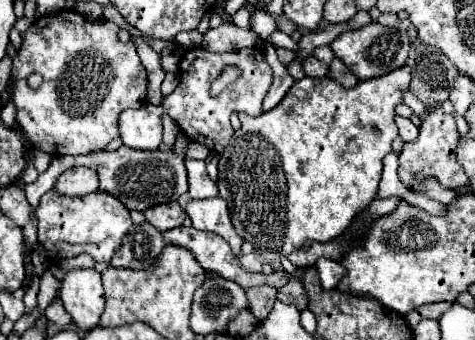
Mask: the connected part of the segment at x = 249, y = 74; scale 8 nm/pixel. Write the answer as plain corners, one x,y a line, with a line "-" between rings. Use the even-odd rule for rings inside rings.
202,47
188,49
182,55
180,61
180,79
176,89
162,99
164,113
168,113
182,133
200,145
206,145
210,151
222,153
222,149
228,145
232,137
232,125
230,125
230,115
232,113
248,113
248,115
260,115
262,113
262,101
272,85
272,69
266,63
266,57
260,49
240,49
240,51
230,51
230,53
212,53
-
234,65
240,69
240,77
228,85
220,95
212,97
208,93
210,85
218,75
228,67

